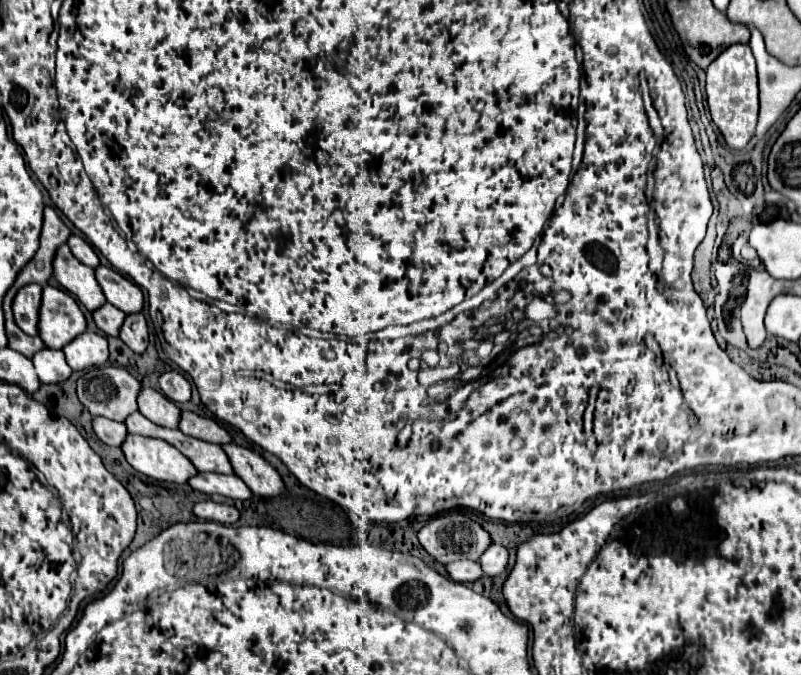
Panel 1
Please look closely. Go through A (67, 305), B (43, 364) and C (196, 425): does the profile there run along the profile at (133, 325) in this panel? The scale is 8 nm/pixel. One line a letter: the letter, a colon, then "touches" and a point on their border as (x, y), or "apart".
A: apart
B: apart
C: apart

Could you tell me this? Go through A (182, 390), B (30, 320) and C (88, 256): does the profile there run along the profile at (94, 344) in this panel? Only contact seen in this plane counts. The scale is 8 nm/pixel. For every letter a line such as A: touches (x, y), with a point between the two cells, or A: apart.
A: apart
B: apart
C: apart

